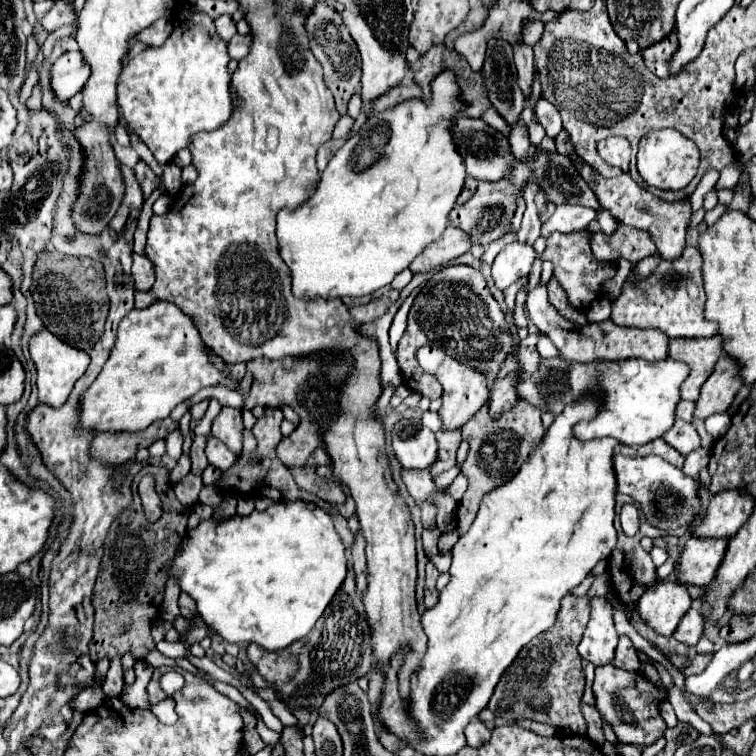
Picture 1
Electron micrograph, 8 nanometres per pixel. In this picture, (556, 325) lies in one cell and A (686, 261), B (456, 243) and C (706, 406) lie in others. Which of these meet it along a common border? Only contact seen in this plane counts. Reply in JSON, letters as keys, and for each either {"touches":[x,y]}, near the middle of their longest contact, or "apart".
{"A":{"touches":[640,327]},"B":"apart","C":"apart"}

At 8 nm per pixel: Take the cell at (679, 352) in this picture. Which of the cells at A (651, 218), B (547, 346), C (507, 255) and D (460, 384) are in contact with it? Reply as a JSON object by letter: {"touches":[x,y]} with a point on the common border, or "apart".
{"A":"apart","B":"apart","C":"apart","D":"apart"}

